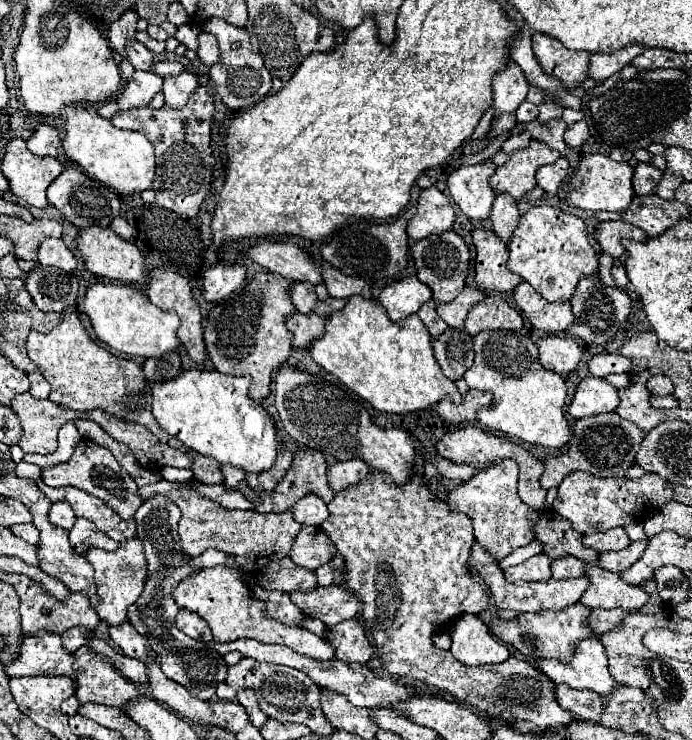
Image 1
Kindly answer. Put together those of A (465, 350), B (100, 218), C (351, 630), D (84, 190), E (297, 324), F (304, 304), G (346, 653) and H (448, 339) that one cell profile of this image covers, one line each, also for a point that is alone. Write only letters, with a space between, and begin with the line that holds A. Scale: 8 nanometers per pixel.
A H
B D
C G
E
F

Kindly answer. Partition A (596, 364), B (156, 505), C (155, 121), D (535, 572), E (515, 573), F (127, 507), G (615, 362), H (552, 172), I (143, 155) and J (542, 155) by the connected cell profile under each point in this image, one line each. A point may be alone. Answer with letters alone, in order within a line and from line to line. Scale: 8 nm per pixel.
A G
B
C
D E
F
H
I
J

